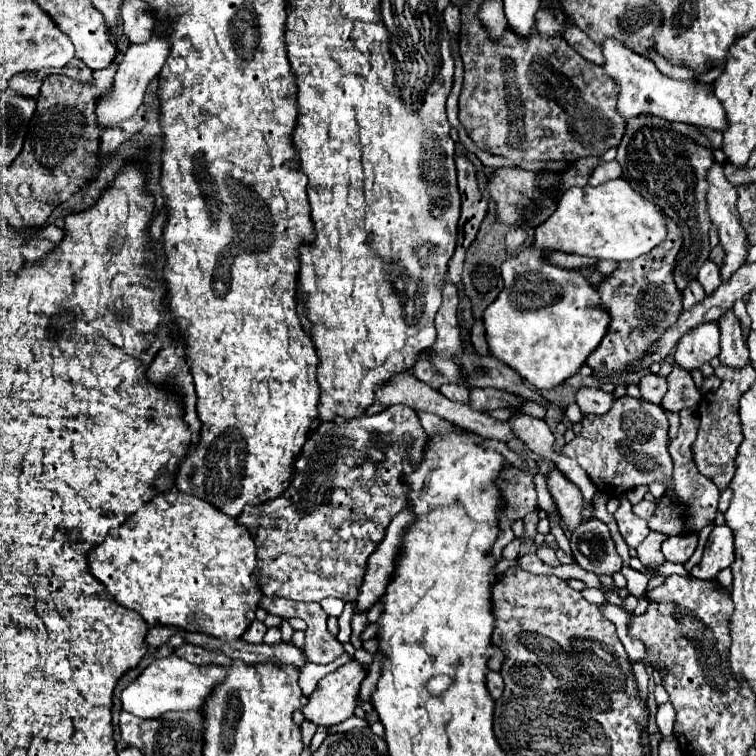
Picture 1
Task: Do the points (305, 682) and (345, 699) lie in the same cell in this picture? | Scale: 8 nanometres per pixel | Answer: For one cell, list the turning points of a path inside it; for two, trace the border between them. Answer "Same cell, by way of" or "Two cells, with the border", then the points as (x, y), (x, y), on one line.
Two cells, with the border (309, 696), (326, 675), (333, 673), (338, 667), (354, 660)

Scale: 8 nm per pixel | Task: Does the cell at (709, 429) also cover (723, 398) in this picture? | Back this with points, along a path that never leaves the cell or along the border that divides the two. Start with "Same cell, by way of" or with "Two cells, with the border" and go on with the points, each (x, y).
Same cell, by way of (715, 413)

